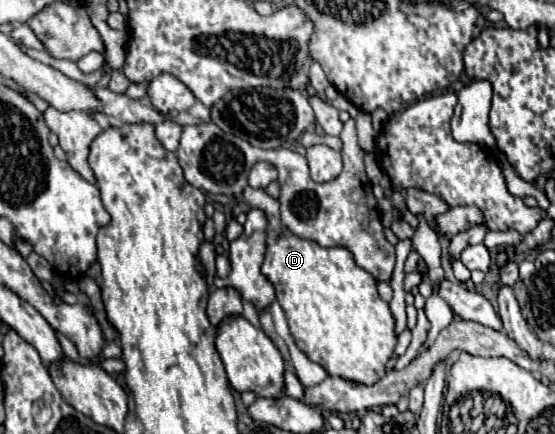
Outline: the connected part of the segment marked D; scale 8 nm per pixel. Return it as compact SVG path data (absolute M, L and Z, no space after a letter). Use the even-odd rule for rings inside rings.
M282 235L274 245L268 245L262 263L262 273L272 281L276 299L286 311L290 333L300 351L304 351L314 363L322 365L328 375L344 377L362 385L380 381L386 373L386 363L394 355L398 343L394 331L394 317L386 301L376 291L376 279L356 265L352 253L344 247L320 247L314 241L300 239L296 235Z

